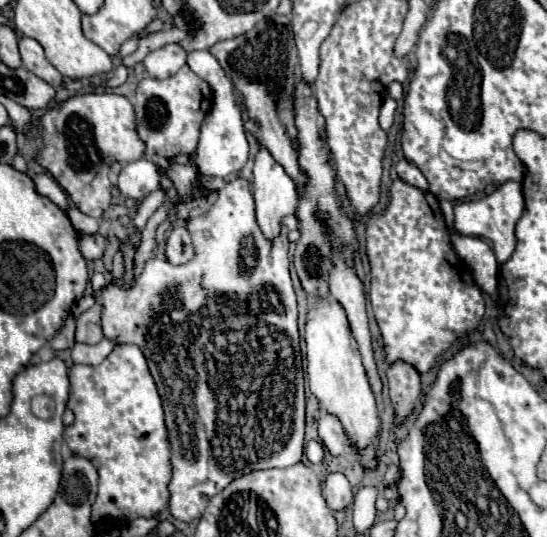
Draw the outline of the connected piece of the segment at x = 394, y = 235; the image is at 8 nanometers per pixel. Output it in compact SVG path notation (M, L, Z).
M400 178L394 180L386 212L378 218L368 220L366 248L372 268L370 302L382 332L386 360L390 364L396 360L404 360L412 364L420 374L424 374L432 370L436 358L446 352L456 342L456 338L474 332L484 316L482 292L472 280L468 266L452 250L450 234L436 196L432 192L424 192L420 188L410 186Z

